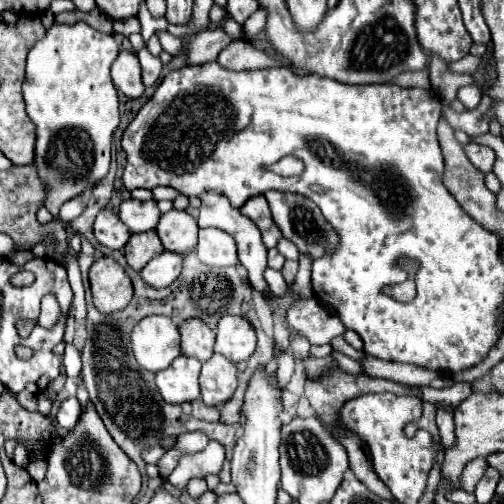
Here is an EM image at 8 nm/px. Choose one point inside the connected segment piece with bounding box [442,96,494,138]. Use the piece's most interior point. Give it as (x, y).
(474, 122)

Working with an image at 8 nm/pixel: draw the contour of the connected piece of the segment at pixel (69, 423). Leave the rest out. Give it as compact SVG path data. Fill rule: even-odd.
M66 398L62 404L60 404L60 410L58 410L58 414L56 414L56 422L62 426L62 428L66 428L66 430L70 430L76 422L78 422L78 416L80 416L80 402L78 402L78 398Z

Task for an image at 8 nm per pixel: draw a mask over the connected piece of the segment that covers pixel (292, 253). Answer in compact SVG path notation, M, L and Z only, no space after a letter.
M282 238L282 240L280 240L280 244L278 244L276 248L280 250L280 254L282 254L286 260L298 260L298 256L300 256L298 248L296 248L290 240L286 240L286 238Z

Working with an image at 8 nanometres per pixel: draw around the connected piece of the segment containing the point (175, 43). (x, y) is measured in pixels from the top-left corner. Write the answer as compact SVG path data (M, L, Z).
M156 32L156 36L158 36L158 40L160 40L160 44L162 44L162 50L164 52L170 52L172 56L178 56L180 52L182 52L182 48L184 48L184 44L182 44L182 40L180 38L176 38L176 36L172 36L172 34L168 34L168 32Z

